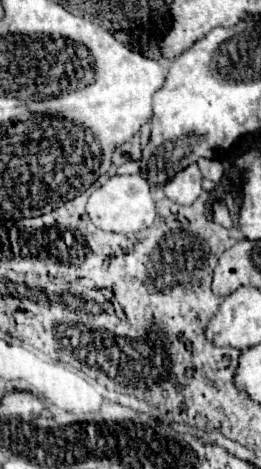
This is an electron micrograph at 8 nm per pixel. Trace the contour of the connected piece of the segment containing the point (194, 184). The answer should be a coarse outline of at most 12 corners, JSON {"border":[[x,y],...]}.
{"border":[[190,164],[158,188],[176,204],[202,192],[198,166]]}

